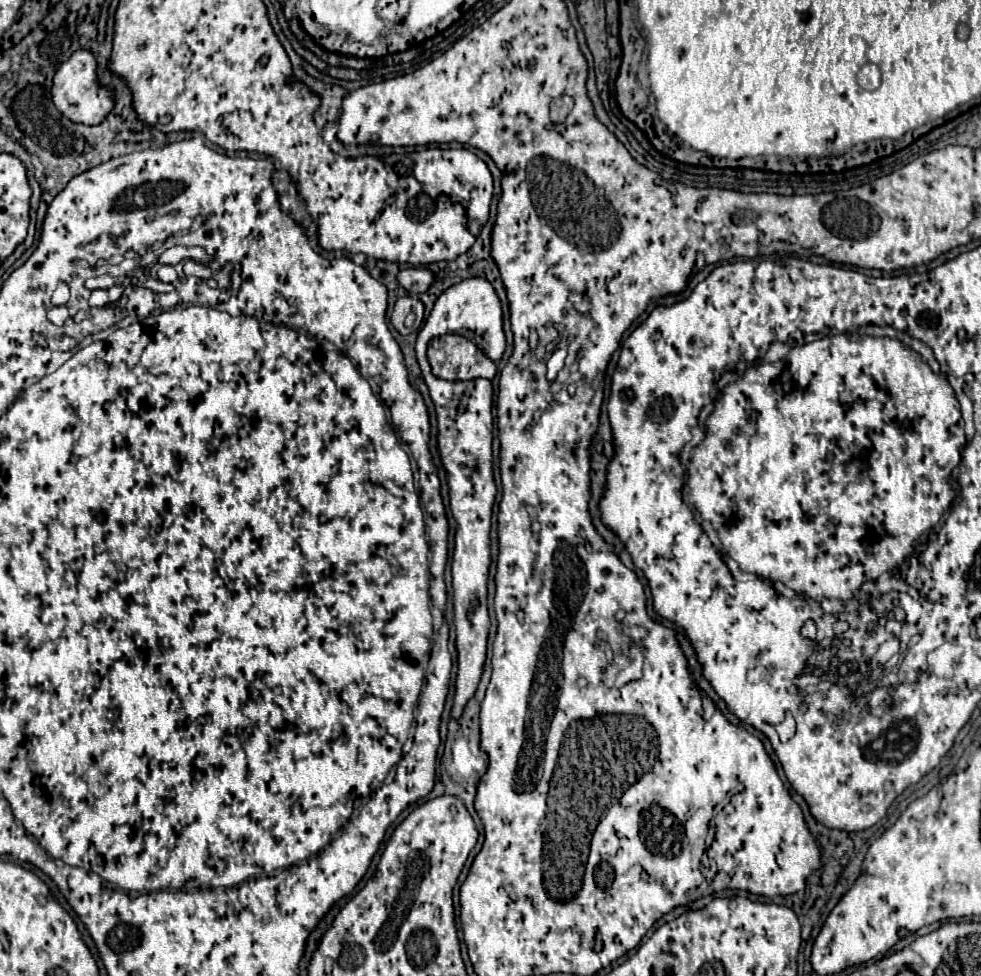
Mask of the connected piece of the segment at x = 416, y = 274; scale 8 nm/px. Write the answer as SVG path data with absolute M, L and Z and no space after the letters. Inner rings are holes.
M404 268L398 274L400 286L404 286L410 294L422 294L422 292L426 292L432 286L434 280L436 280L434 272L430 272L426 268Z

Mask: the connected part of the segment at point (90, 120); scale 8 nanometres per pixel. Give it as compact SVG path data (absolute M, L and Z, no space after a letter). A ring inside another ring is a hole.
M78 50L54 74L52 102L57 110L72 122L82 122L82 124L96 126L114 108L114 94L108 86L100 84L98 76L96 76L96 68L98 68L96 56L90 50Z

